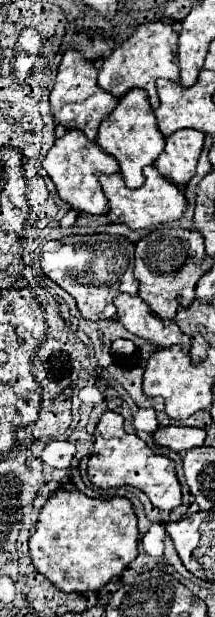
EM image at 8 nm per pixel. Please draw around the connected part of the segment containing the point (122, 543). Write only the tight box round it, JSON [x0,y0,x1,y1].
[29,490,137,594]

